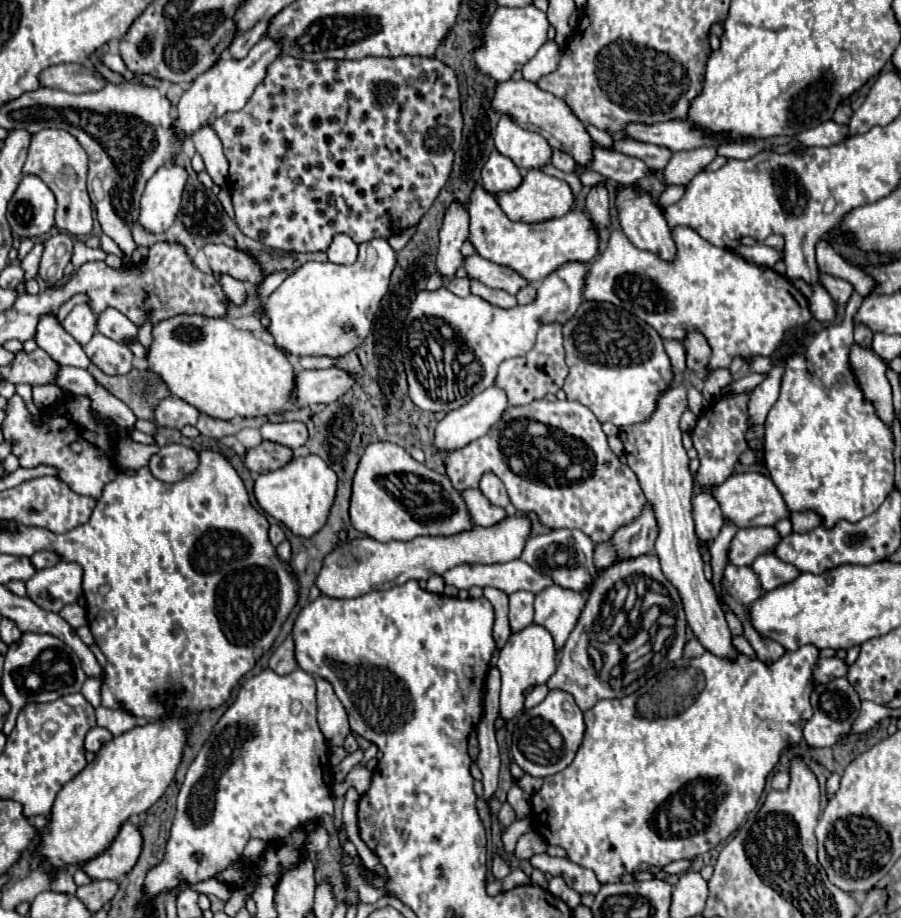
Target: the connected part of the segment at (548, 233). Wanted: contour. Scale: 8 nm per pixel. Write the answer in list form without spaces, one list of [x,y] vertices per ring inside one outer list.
[[[476,184],[470,194],[470,242],[474,244],[476,252],[500,266],[508,266],[516,270],[528,282],[542,282],[550,272],[560,268],[566,262],[582,262],[590,264],[598,254],[600,238],[598,230],[594,228],[590,216],[580,210],[570,210],[562,218],[550,218],[546,222],[524,224],[524,222],[510,222],[502,210],[498,210],[498,202],[494,196]]]

